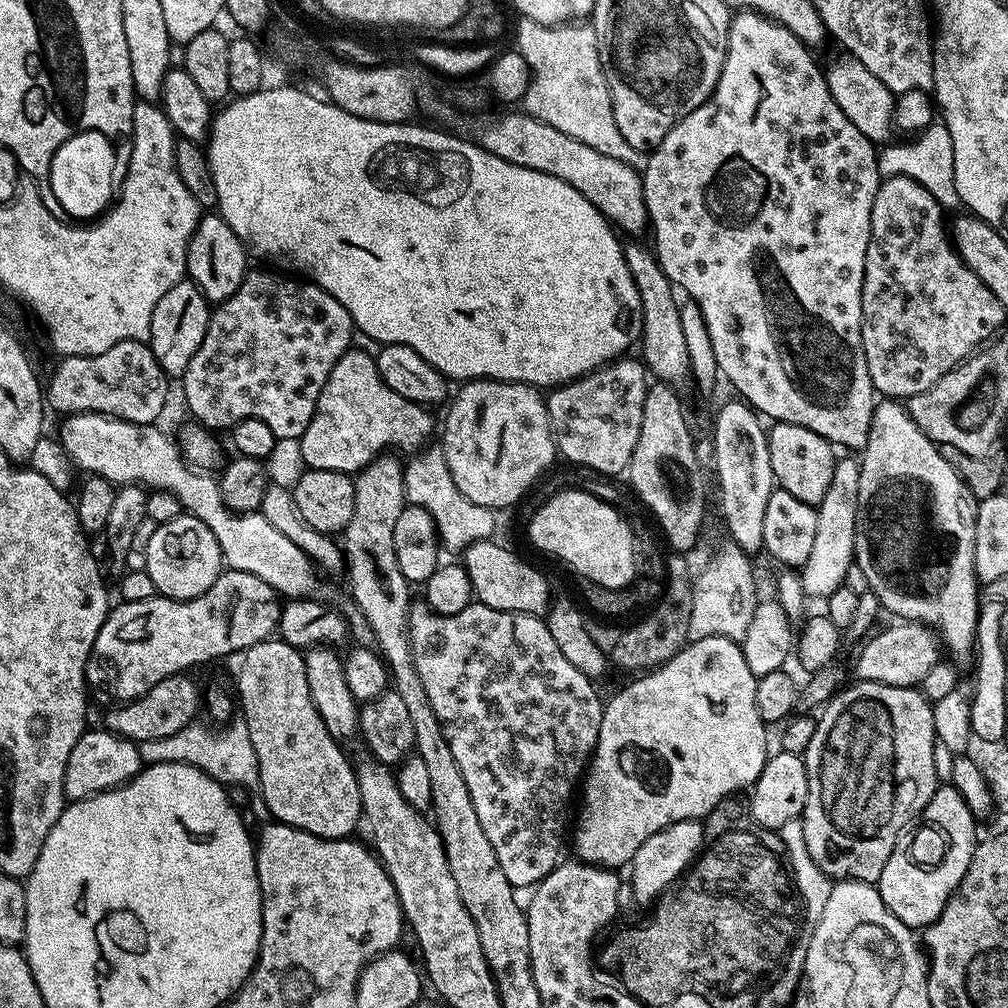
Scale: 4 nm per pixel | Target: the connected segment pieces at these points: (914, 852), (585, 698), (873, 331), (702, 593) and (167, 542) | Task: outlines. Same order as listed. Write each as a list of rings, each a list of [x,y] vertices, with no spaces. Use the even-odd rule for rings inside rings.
[[[937,787],[936,792],[926,802],[919,819],[897,838],[894,850],[890,854],[890,862],[886,862],[886,866],[882,866],[882,878],[878,885],[880,897],[890,910],[890,914],[894,914],[894,918],[898,918],[908,928],[923,930],[940,917],[949,896],[962,882],[962,878],[970,866],[970,858],[974,858],[974,850],[978,843],[976,824],[978,824],[977,817],[972,815],[970,806],[966,806],[966,802],[962,802],[962,794],[958,794],[956,788]]]
[[[479,602],[466,605],[458,614],[439,616],[427,603],[413,603],[408,613],[408,641],[412,647],[414,666],[418,670],[418,678],[422,678],[422,686],[426,686],[426,698],[430,698],[430,706],[434,706],[434,714],[438,714],[438,722],[446,734],[446,742],[450,742],[450,754],[454,754],[454,762],[458,762],[458,770],[462,770],[462,778],[466,782],[466,790],[470,790],[470,802],[474,802],[474,811],[478,813],[478,822],[482,822],[482,831],[490,838],[490,846],[494,846],[494,854],[498,858],[498,866],[502,866],[502,874],[512,883],[513,889],[531,889],[545,880],[561,863],[560,847],[566,844],[564,827],[568,824],[568,807],[572,804],[572,791],[577,791],[582,777],[596,751],[598,734],[602,726],[604,704],[596,693],[593,681],[582,670],[577,670],[558,650],[553,636],[550,635],[547,623],[540,616],[531,616],[525,612],[507,612],[494,610]]]
[[[889,176],[881,179],[880,189],[876,192],[874,206],[870,214],[872,229],[870,230],[870,242],[866,250],[866,262],[864,263],[862,322],[860,323],[862,346],[866,354],[866,366],[870,370],[872,387],[881,397],[907,398],[919,392],[925,392],[931,384],[937,384],[946,373],[951,372],[956,365],[961,364],[965,357],[977,351],[989,337],[1004,326],[1002,324],[1004,316],[1006,316],[1006,310],[1002,306],[1002,302],[998,302],[998,298],[976,277],[974,270],[970,270],[964,264],[964,260],[954,247],[953,241],[946,231],[946,226],[944,230],[944,215],[946,215],[945,209],[932,197],[930,190],[926,190],[918,182],[914,182],[906,176]]]
[[[728,538],[717,550],[716,557],[697,576],[695,573],[688,619],[688,634],[692,640],[701,640],[707,636],[725,636],[737,642],[742,640],[758,603],[756,576],[748,560],[751,560],[749,553],[743,552]]]
[[[184,514],[165,524],[157,524],[151,530],[152,537],[149,538],[148,549],[144,552],[143,567],[150,574],[150,578],[154,578],[157,593],[170,596],[174,600],[193,600],[196,596],[201,596],[212,583],[213,573],[192,571],[203,558],[204,548],[213,547],[214,541],[209,536],[208,529],[193,516]]]

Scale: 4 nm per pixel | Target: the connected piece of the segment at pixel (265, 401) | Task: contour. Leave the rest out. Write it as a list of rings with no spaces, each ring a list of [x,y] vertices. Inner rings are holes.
[[[248,270],[244,276],[244,281],[241,282],[237,290],[211,309],[206,334],[202,338],[202,346],[194,354],[194,358],[190,358],[190,366],[184,372],[182,383],[185,388],[188,411],[193,417],[197,416],[195,419],[204,428],[228,430],[239,420],[258,418],[262,422],[266,422],[266,426],[270,426],[270,430],[274,430],[277,441],[292,440],[292,442],[296,442],[299,441],[300,436],[306,430],[306,426],[310,426],[310,422],[314,418],[314,410],[318,406],[318,394],[322,394],[322,386],[326,386],[326,378],[330,378],[330,370],[334,370],[334,362],[338,362],[338,358],[342,358],[342,354],[353,347],[352,332],[354,333],[354,325],[348,311],[329,292],[322,290],[317,284],[305,282],[300,278],[289,278],[276,270],[268,271],[272,272]]]

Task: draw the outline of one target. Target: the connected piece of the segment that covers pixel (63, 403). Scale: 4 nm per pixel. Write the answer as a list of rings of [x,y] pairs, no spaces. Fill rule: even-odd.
[[[123,340],[97,356],[66,356],[46,380],[46,404],[59,414],[101,412],[135,424],[155,424],[166,399],[169,377],[142,340]]]

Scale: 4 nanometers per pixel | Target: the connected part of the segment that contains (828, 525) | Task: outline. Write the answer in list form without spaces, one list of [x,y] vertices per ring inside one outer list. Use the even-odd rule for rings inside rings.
[[[839,457],[834,475],[826,495],[816,507],[817,529],[814,530],[813,548],[807,561],[801,565],[800,581],[807,597],[827,598],[834,589],[840,588],[851,571],[855,552],[853,550],[854,530],[857,522],[857,494],[859,461],[853,457]]]

